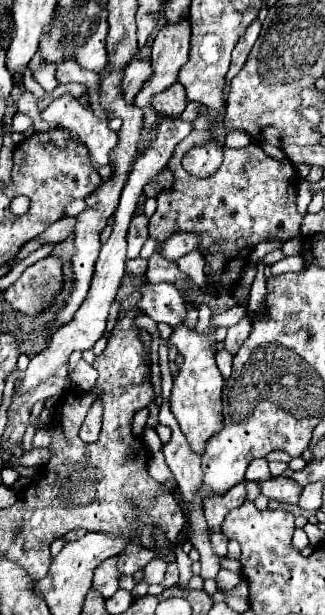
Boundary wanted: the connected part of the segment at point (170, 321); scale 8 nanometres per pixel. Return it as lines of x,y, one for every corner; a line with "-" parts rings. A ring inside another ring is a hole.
147,283
143,285
143,297
139,301
143,313
155,323
167,323
169,327
179,325
187,315
187,305
181,293
171,283

